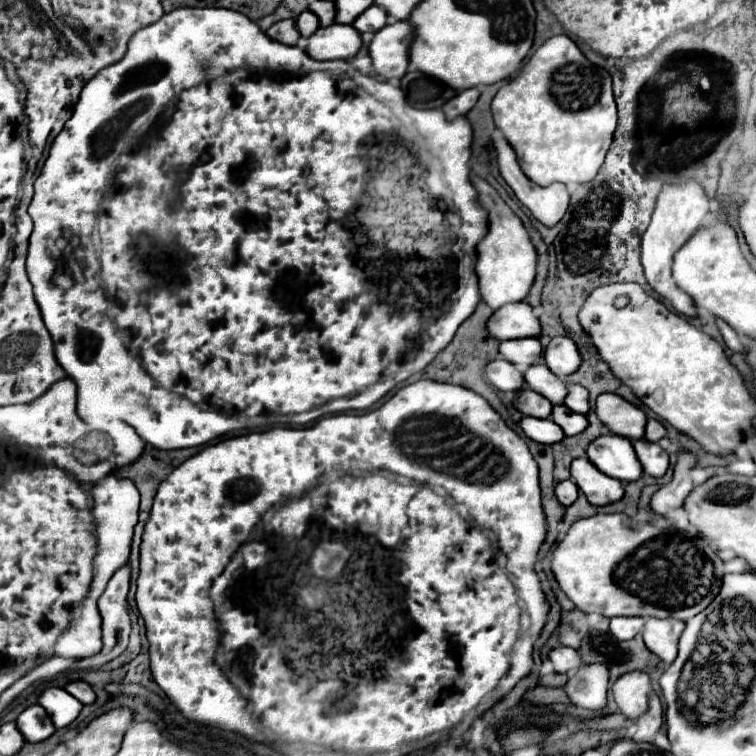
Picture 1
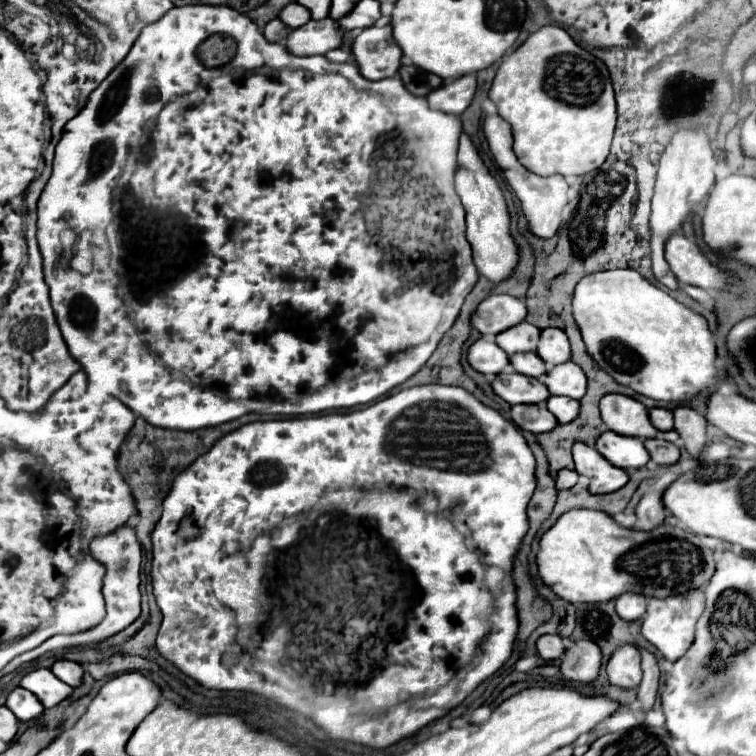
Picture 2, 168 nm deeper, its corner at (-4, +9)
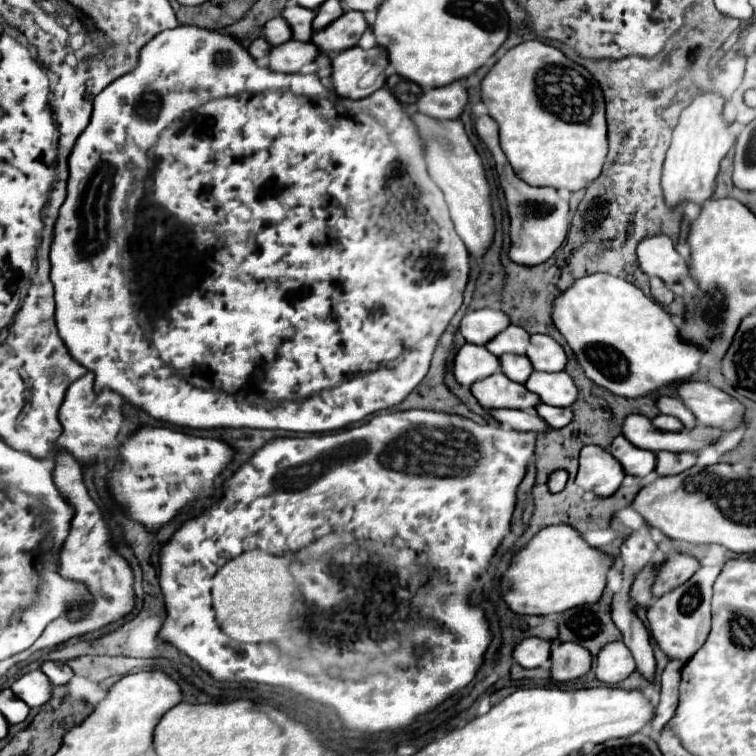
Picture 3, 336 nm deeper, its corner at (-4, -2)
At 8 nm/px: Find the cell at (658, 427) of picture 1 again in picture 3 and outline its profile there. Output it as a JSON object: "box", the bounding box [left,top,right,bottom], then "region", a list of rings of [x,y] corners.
{"box":[652,415,684,431],"region":[[[656,415],[652,419],[652,423],[654,423],[654,427],[658,427],[662,431],[682,431],[684,429],[682,423],[680,423],[680,419],[674,419],[670,415]]]}

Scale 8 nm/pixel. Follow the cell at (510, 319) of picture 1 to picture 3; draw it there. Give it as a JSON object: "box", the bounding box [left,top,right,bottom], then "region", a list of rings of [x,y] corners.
{"box":[460,309,510,345],"region":[[[478,309],[468,311],[460,321],[460,333],[468,343],[486,345],[492,337],[496,337],[502,329],[510,325],[510,319],[496,309]]]}

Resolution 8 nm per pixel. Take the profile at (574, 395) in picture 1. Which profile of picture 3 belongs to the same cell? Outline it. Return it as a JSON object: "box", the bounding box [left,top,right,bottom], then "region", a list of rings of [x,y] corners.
{"box":[524,371,578,407],"region":[[[534,371],[524,387],[540,397],[542,403],[546,405],[556,405],[556,407],[570,407],[576,401],[578,389],[572,381],[572,377],[566,371],[560,373],[538,373]]]}

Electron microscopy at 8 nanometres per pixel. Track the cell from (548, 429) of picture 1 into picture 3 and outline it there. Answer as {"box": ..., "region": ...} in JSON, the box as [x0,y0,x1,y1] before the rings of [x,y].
{"box":[490,409,548,431],"region":[[[492,409],[490,415],[500,421],[506,423],[508,427],[516,429],[516,431],[544,431],[548,425],[536,415],[536,413],[528,413],[528,411],[520,411],[520,409]]]}

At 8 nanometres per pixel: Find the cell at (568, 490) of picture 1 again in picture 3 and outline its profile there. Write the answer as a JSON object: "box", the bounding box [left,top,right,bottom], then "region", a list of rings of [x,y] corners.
{"box":[548,469,568,493],"region":[[[558,469],[558,471],[550,473],[550,477],[548,477],[548,491],[550,491],[550,493],[562,491],[564,485],[566,485],[566,481],[568,481],[568,473],[566,473],[566,471]]]}

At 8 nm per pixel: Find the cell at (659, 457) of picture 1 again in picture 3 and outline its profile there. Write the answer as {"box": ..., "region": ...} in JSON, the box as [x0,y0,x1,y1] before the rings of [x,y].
{"box":[656,451,698,475],"region":[[[660,451],[656,453],[656,473],[658,475],[678,475],[686,469],[690,469],[696,463],[698,455],[696,453],[670,453],[670,451]]]}

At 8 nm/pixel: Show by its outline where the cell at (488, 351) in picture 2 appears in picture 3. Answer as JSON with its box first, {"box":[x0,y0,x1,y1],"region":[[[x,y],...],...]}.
{"box":[452,343,500,387],"region":[[[464,343],[456,357],[454,357],[454,367],[452,373],[460,385],[470,387],[474,381],[486,379],[494,373],[500,371],[500,361],[496,355],[492,355],[486,347],[482,345],[472,345]]]}

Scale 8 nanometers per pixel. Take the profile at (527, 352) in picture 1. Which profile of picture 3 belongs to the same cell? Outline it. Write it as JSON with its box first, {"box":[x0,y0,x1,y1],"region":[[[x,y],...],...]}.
{"box":[486,325,530,357],"region":[[[510,325],[506,327],[506,331],[500,331],[498,337],[494,337],[486,349],[490,353],[494,353],[496,357],[502,355],[502,353],[516,353],[516,355],[524,355],[526,353],[526,347],[530,343],[530,335],[518,327],[518,325]]]}

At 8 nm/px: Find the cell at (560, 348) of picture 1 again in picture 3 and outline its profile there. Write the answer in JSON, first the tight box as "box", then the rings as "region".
{"box":[526,335,566,371],"region":[[[530,335],[530,347],[526,349],[526,357],[532,361],[536,371],[562,371],[566,365],[564,349],[548,335]]]}

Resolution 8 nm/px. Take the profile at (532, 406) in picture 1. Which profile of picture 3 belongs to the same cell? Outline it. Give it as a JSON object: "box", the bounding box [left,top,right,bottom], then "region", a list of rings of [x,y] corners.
{"box":[472,373,540,411],"region":[[[504,373],[490,375],[472,385],[472,395],[484,409],[524,409],[532,411],[540,399],[524,385],[510,381]]]}

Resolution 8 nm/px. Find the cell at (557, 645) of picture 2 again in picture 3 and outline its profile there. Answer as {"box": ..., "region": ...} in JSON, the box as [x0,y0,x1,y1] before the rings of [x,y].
{"box":[512,637,550,669],"region":[[[538,637],[522,639],[522,643],[518,643],[514,647],[512,657],[518,665],[522,665],[526,669],[540,667],[542,663],[546,663],[550,659],[550,641],[544,641]]]}

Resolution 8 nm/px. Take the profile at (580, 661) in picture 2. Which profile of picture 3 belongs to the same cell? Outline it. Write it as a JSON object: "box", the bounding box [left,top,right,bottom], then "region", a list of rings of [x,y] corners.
{"box":[550,643,592,681],"region":[[[558,643],[550,655],[550,673],[554,681],[572,681],[588,673],[592,665],[592,655],[578,647],[578,643]]]}

